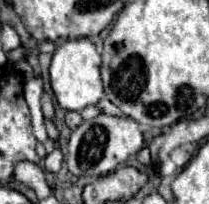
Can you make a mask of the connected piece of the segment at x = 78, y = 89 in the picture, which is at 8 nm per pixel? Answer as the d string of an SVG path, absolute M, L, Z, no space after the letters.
M75 39L65 41L51 59L49 75L51 75L51 87L55 93L57 103L67 111L81 111L87 105L95 105L103 97L103 83L99 75L101 55L97 53L95 45L89 39Z

